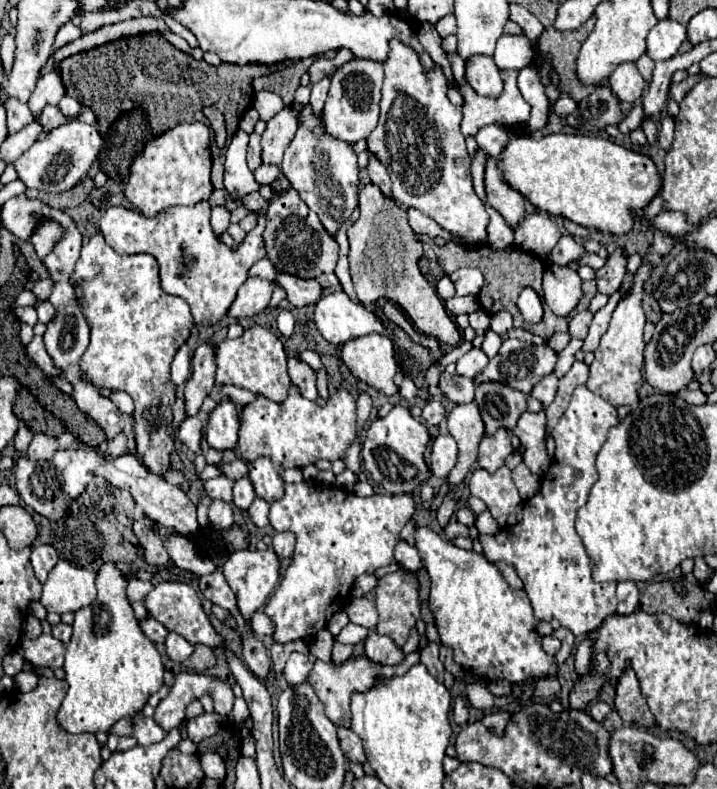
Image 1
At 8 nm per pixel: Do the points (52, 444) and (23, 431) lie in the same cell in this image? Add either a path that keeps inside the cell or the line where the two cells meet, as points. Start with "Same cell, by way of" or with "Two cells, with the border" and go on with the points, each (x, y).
Two cells, with the border (25, 455), (35, 434)

